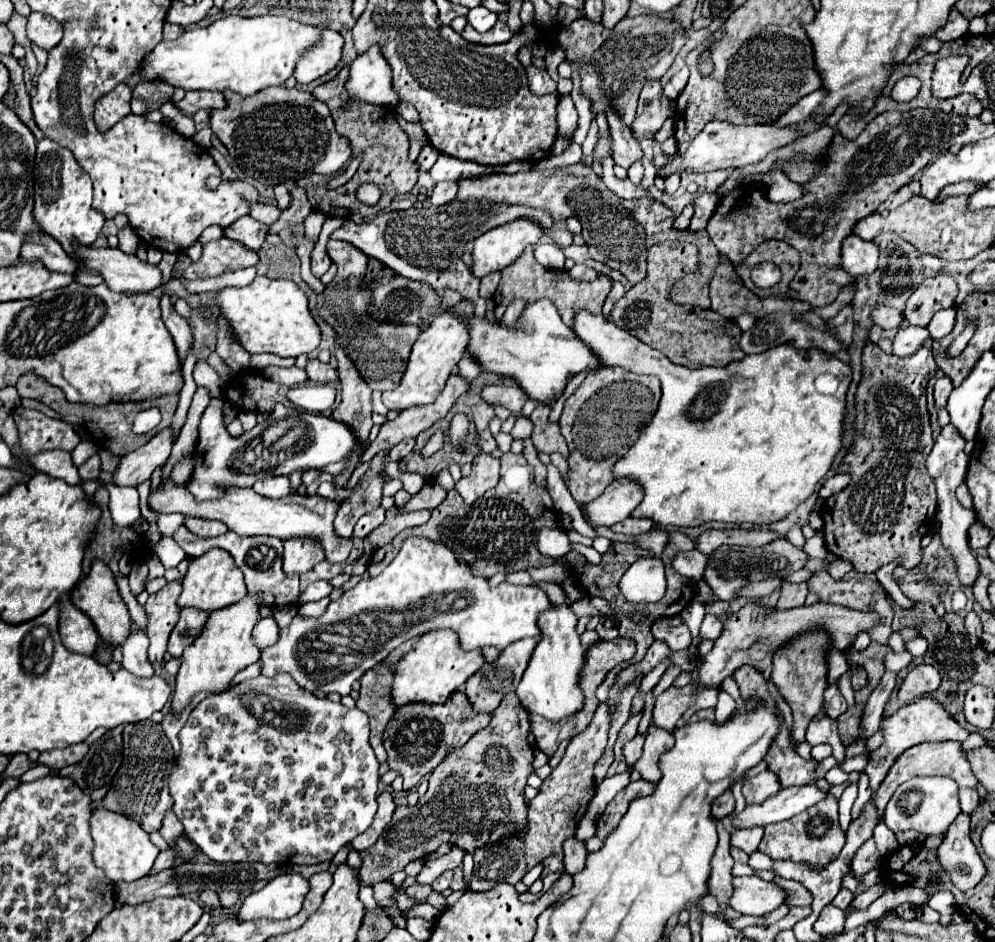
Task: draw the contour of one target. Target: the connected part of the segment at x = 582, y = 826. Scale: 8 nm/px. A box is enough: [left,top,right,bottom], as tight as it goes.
[575,818,595,840]

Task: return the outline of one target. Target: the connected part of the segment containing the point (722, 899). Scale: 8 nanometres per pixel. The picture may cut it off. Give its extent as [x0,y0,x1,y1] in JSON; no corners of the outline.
[709,820,741,918]

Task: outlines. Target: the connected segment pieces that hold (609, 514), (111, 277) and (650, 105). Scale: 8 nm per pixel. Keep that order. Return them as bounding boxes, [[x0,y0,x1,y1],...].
[[583,480,641,528],[77,248,161,294],[631,80,673,138]]

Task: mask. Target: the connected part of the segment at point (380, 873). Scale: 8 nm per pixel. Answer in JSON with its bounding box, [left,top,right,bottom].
[359,692,533,884]

